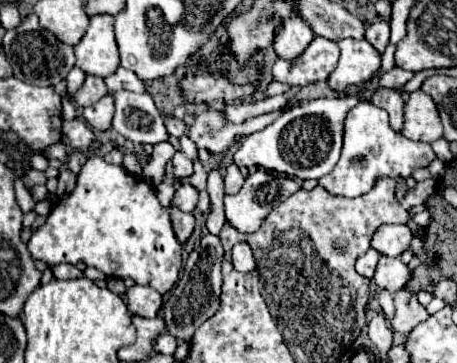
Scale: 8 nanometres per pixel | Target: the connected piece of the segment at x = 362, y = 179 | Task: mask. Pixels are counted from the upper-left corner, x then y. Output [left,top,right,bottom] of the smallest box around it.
[319,102,435,198]

